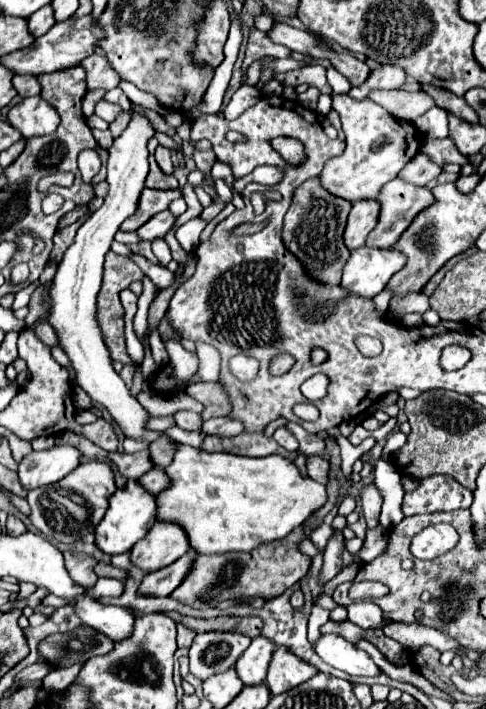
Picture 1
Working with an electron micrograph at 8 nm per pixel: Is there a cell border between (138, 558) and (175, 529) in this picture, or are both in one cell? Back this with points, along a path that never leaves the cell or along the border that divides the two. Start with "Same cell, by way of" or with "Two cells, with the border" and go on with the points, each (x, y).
Same cell, by way of (156, 543)

